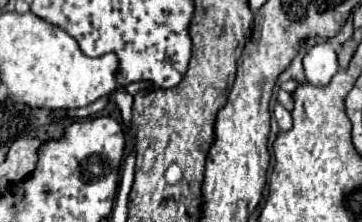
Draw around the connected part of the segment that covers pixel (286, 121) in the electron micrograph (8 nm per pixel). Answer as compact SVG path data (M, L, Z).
M278 103L276 105L276 109L274 109L274 117L276 117L276 121L278 121L278 127L282 129L282 131L288 131L288 129L292 129L292 115Z

